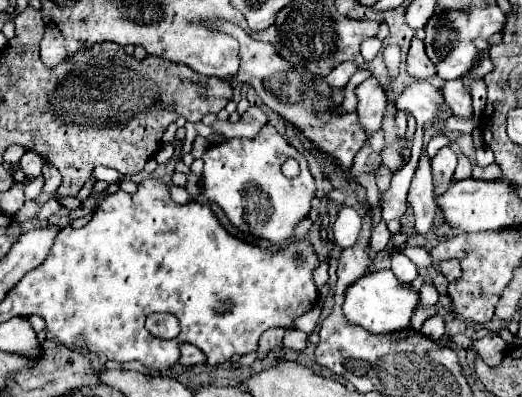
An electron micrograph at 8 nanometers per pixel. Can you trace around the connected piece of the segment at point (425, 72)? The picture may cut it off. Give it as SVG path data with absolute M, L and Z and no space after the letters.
M413 37L411 49L409 49L409 55L407 55L407 73L413 79L429 79L429 77L435 75L435 67L431 65L431 61L425 53L425 45L417 37Z

